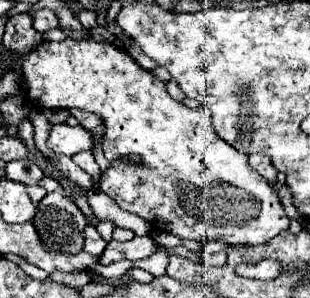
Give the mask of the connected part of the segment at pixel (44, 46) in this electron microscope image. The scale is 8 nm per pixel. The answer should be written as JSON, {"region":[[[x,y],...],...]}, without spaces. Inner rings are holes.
{"region":[[[44,40],[24,56],[22,72],[32,104],[42,108],[80,108],[102,118],[106,126],[102,150],[110,160],[110,166],[102,172],[98,186],[112,200],[116,200],[122,210],[138,214],[160,230],[168,230],[178,238],[192,238],[196,242],[230,240],[230,244],[256,246],[266,244],[280,232],[288,230],[290,218],[284,212],[278,192],[248,164],[246,154],[238,152],[216,136],[210,120],[210,108],[188,108],[176,102],[166,92],[166,86],[152,72],[142,70],[128,56],[128,52],[116,48],[114,44],[96,40]],[[128,154],[140,156],[142,166],[126,164],[122,156]]]}

